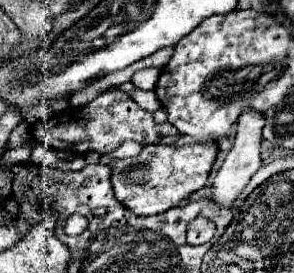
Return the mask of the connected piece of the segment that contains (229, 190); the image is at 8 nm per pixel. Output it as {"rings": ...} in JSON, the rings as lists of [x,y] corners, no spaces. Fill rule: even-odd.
{"rings":[[[244,111],[244,115],[240,115],[240,119],[236,121],[238,125],[238,133],[236,133],[236,141],[232,151],[228,153],[222,169],[216,175],[212,193],[214,193],[214,203],[224,205],[224,207],[232,207],[234,199],[242,193],[242,189],[248,185],[250,177],[260,169],[262,165],[262,157],[260,157],[260,143],[262,143],[262,129],[264,129],[264,115],[260,115],[258,111]]]}

